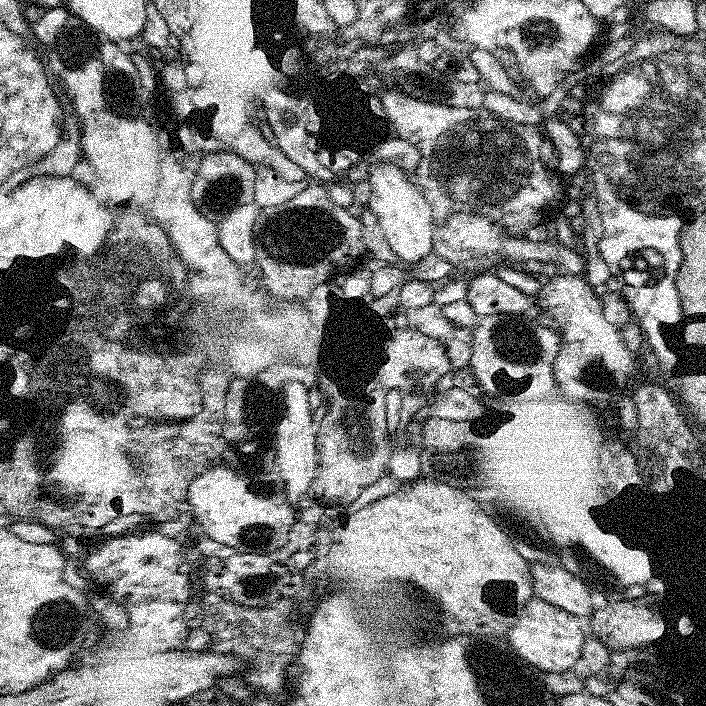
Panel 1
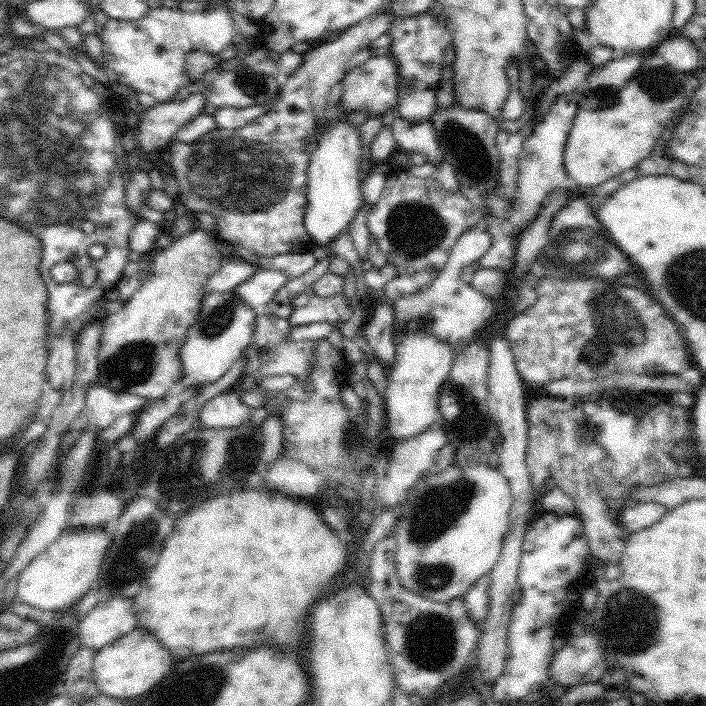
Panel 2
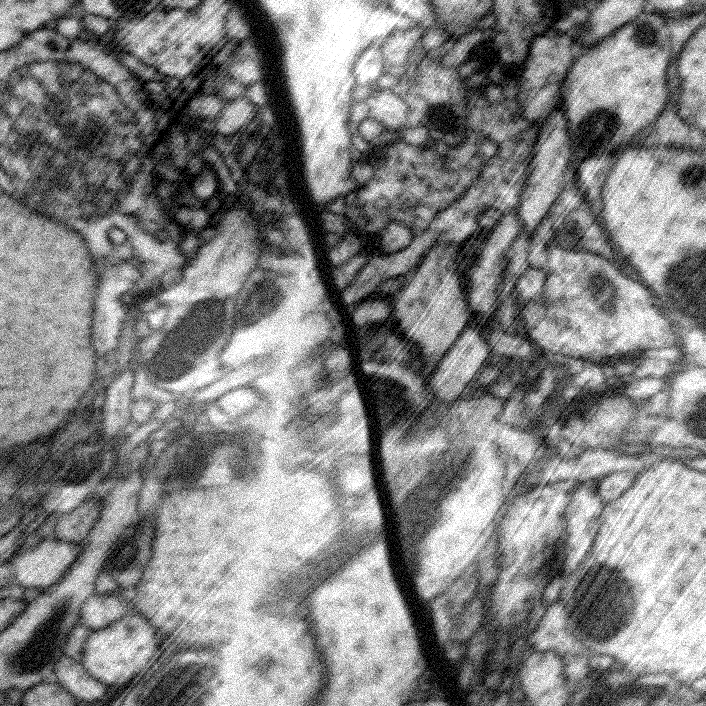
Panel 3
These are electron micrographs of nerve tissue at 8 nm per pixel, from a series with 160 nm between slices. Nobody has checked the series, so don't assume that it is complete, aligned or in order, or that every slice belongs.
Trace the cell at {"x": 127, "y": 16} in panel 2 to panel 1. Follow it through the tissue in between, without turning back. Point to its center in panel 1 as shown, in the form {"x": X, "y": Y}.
{"x": 600, "y": 0}

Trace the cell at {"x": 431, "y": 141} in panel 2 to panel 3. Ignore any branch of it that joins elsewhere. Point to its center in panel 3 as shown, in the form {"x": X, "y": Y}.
{"x": 388, "y": 108}

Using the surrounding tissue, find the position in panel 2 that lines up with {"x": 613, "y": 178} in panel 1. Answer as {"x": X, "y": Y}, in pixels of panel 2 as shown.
{"x": 96, "y": 189}

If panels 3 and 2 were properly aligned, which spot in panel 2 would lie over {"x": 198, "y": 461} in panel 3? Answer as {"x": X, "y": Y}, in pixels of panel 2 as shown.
{"x": 193, "y": 457}

